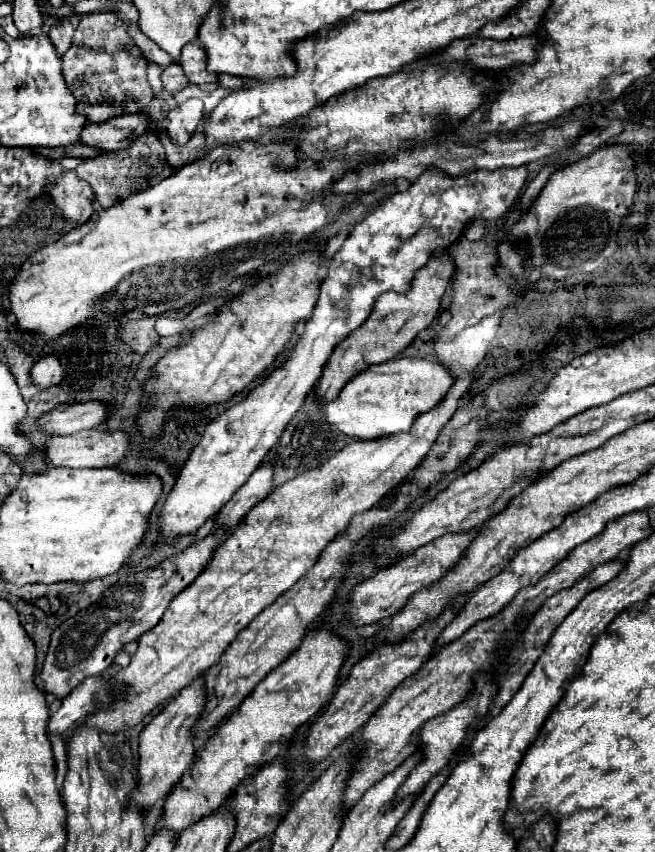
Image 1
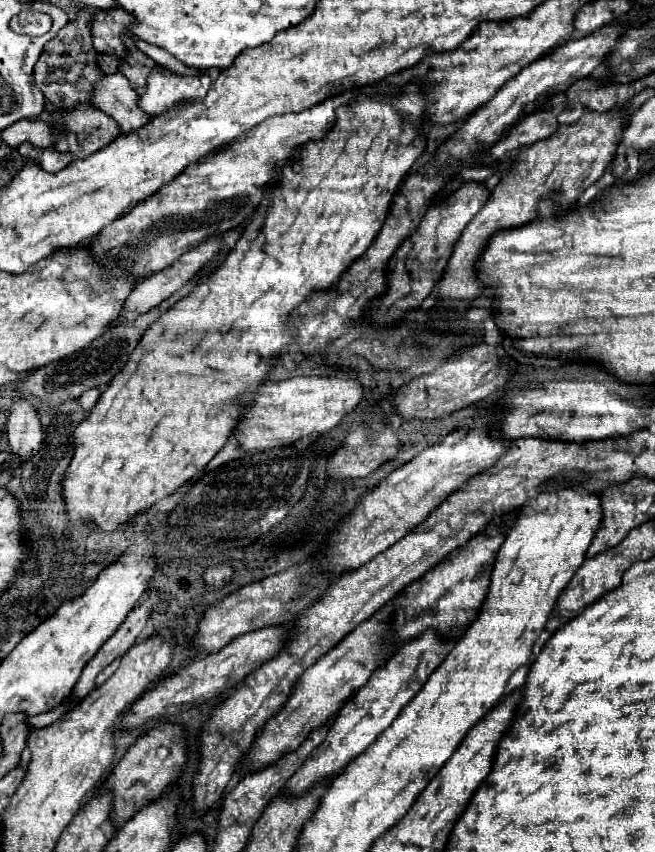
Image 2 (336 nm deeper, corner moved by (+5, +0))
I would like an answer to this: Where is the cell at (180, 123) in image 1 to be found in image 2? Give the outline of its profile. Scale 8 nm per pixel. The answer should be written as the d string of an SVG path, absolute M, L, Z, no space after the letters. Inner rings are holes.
M155 66L147 78L145 90L139 94L137 104L147 114L161 114L173 104L187 98L205 98L211 86L209 74L181 76L169 68Z

